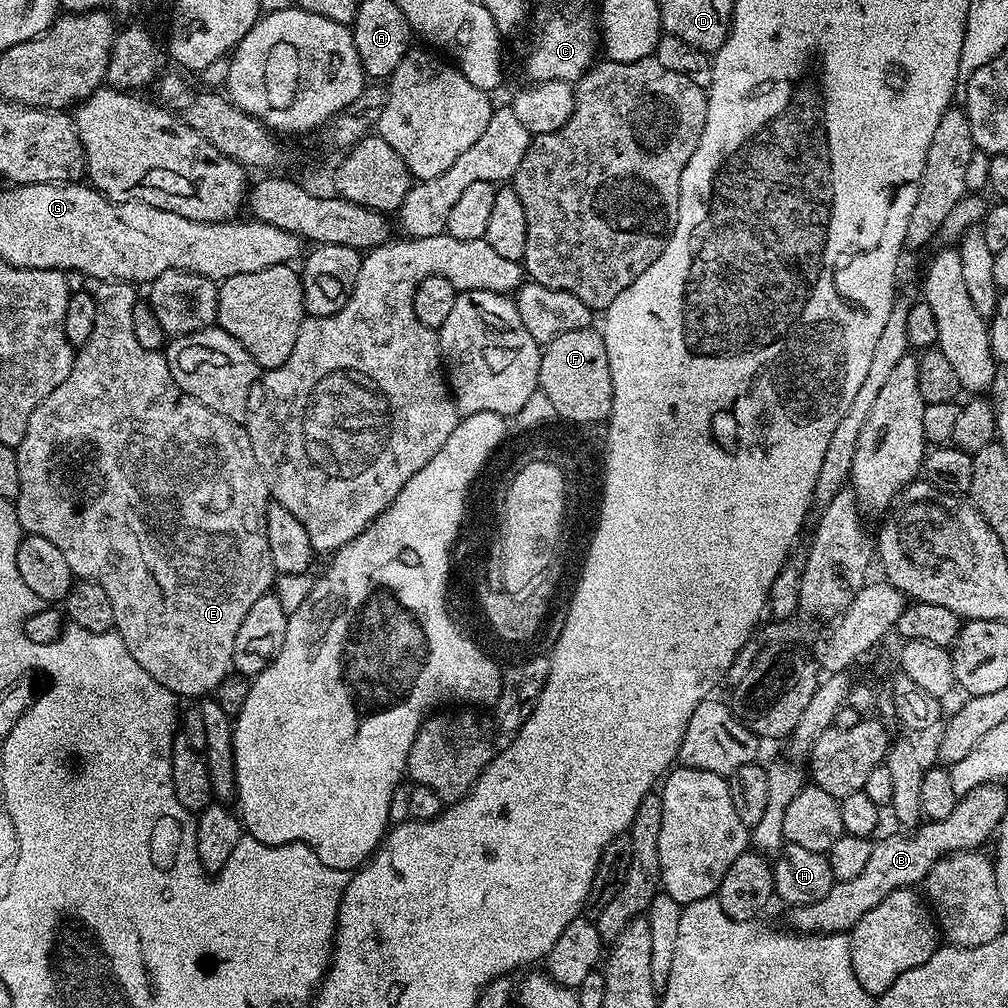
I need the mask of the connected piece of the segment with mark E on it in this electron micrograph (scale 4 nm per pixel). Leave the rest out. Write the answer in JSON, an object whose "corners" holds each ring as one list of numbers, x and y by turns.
{"corners":[[104,282,97,288,100,289,95,289,94,295,98,306,98,318,94,318,94,334,90,334,90,342,86,342,84,347,75,353,72,369,66,378,66,382,62,382,62,386,58,386,58,390,54,390,54,394,50,394,50,398,43,400,34,410,34,414,30,414,26,434,22,438,22,442,15,447,16,457,18,458,18,486,20,487,20,492,14,501,16,513,20,519,20,527,25,533,46,538,46,542,54,542,54,546,58,546,58,550,62,550,62,555,66,558,67,564,70,565,73,577,80,580,89,580,98,586,102,586,102,590,106,590,106,594,110,598,110,607,114,609,114,622,116,623,114,631,123,642,124,648,130,650,133,664,139,666,140,670,148,675,149,680,155,680,165,693,176,698,179,698,179,696,204,698,215,693,216,688,233,671,234,638,238,638,238,629,242,627,242,618,246,618,250,606,254,606,254,602,258,602,258,598,269,595,271,588,268,587,271,586,272,579,277,579,278,576,276,567,272,565,270,558,270,542,266,538,266,514,268,513,270,497,264,481,264,471,258,466,258,458,254,458,254,446,250,446,248,429,243,423,228,420,222,414,202,406,202,402,190,398,190,394,186,394,186,390,182,390,182,386,178,386,178,382,174,382,174,374,170,374,170,366,166,362,163,351,151,352,150,350,142,350,142,346,138,346,138,338,134,338,134,314,132,313,134,306,138,303,138,296,132,289,135,287,128,282]]}

